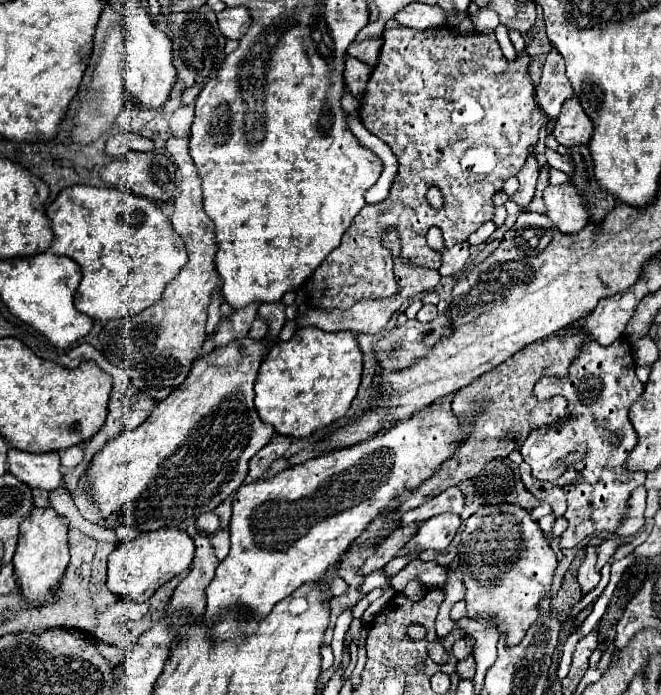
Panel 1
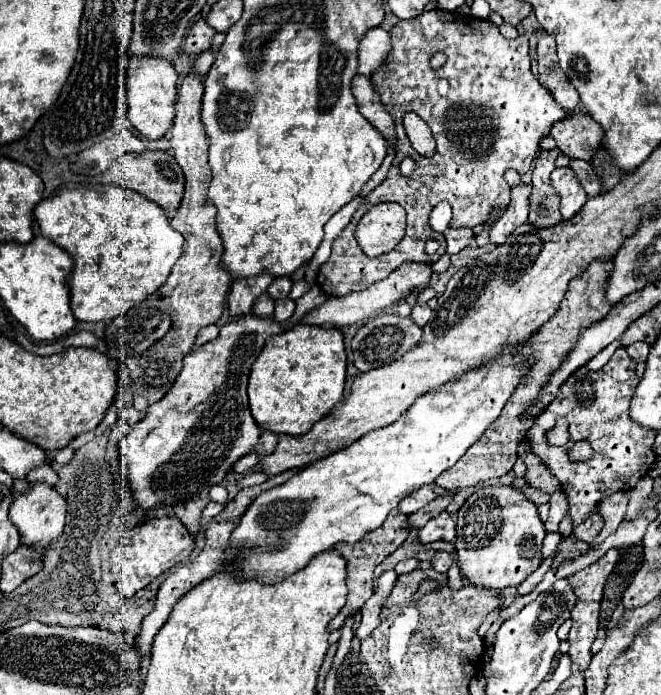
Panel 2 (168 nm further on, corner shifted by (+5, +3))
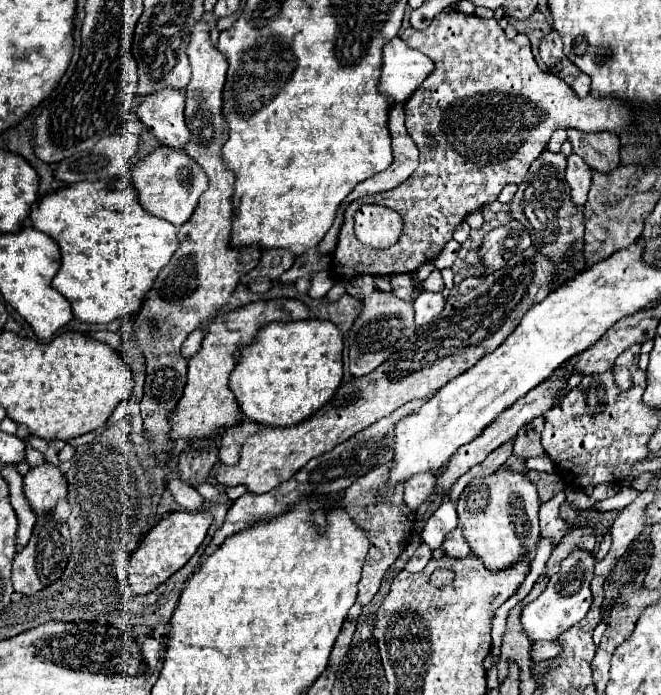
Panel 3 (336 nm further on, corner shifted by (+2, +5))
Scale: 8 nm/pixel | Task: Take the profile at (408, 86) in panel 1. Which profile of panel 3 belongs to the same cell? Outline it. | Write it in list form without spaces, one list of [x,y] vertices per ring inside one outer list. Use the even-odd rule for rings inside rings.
[[[443,11],[431,21],[427,29],[419,31],[409,27],[401,33],[401,39],[409,47],[425,53],[429,59],[435,61],[435,71],[413,91],[413,95],[405,101],[403,107],[407,117],[405,119],[407,131],[421,149],[419,167],[399,187],[357,199],[347,207],[343,227],[339,231],[337,249],[331,255],[331,275],[337,283],[357,281],[363,275],[371,275],[371,271],[373,277],[413,273],[423,263],[433,261],[443,251],[445,243],[453,239],[455,227],[463,223],[469,213],[481,211],[491,203],[495,203],[501,189],[507,183],[521,183],[525,179],[529,165],[543,153],[555,129],[573,127],[591,133],[591,131],[617,131],[617,129],[623,131],[625,127],[631,125],[631,111],[625,103],[593,95],[577,99],[575,93],[569,91],[569,85],[565,85],[559,77],[545,73],[537,67],[527,35],[519,33],[515,39],[507,39],[495,19],[481,19],[477,15],[465,15],[459,11],[449,11],[449,13]],[[425,131],[429,131],[437,139],[439,147],[435,149],[427,147]],[[363,203],[397,207],[397,213],[401,213],[405,221],[405,233],[397,241],[397,245],[393,245],[389,251],[373,251],[369,247],[363,247],[353,235],[353,213]]]

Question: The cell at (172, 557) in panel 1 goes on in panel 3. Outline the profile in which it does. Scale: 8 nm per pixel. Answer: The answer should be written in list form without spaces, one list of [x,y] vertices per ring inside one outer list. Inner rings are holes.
[[[175,511],[167,517],[161,517],[155,527],[149,529],[149,533],[139,543],[137,551],[130,559],[127,573],[131,591],[137,595],[151,593],[159,583],[163,583],[177,569],[181,569],[203,543],[211,521],[213,515],[209,511]]]

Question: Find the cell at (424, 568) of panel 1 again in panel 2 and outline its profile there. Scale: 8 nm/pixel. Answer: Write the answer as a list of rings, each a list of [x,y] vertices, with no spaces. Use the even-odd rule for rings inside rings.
[[[436,551],[434,559],[432,559],[432,567],[440,573],[446,573],[452,567],[452,563],[454,563],[454,555],[450,555],[446,551]]]

